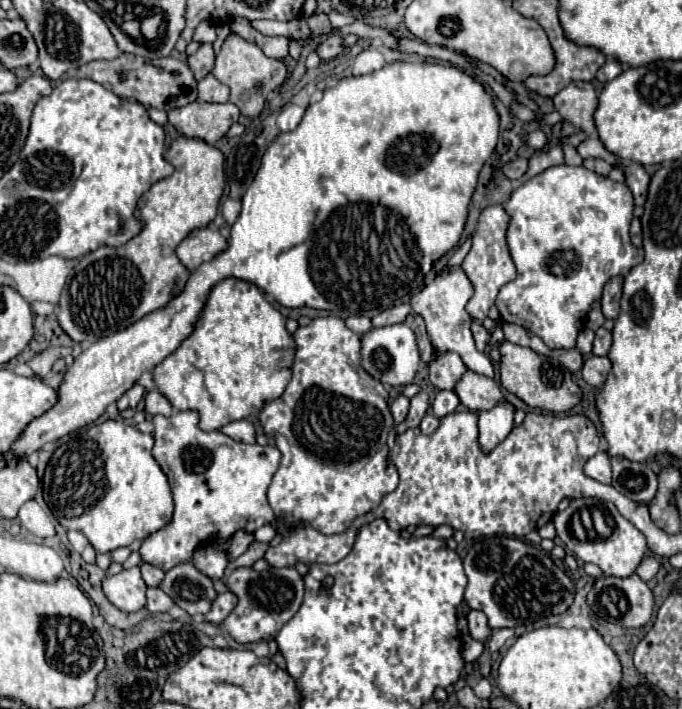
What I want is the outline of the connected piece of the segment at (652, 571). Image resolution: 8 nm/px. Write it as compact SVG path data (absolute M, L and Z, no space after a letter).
M654 555L646 557L646 559L640 563L640 567L636 569L636 575L640 575L644 581L654 579L654 577L656 577L656 573L658 573L658 561L654 559Z

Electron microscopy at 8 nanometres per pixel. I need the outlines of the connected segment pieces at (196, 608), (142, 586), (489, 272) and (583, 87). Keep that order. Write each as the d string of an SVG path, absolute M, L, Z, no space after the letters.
M182 563L170 569L160 583L160 589L186 613L206 613L216 597L212 581L192 563Z
M140 567L124 569L118 575L106 577L102 581L102 589L106 597L112 601L112 605L116 605L118 609L140 611L146 605L146 583L142 581Z
M502 205L486 207L482 211L482 215L480 215L476 233L472 237L472 249L470 249L468 257L462 263L462 271L468 275L468 279L470 279L472 287L474 287L474 295L468 301L466 309L474 319L480 319L480 321L488 315L488 309L494 303L500 287L516 277L516 267L514 267L514 261L510 257L508 243L506 243L508 223L510 223L510 215L504 211Z
M576 81L554 95L554 107L564 121L580 127L584 133L594 135L594 113L598 109L598 95L592 83Z

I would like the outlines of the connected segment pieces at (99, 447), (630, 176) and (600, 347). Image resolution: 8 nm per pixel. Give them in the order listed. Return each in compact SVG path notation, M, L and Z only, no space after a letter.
M104 421L78 431L64 441L52 455L44 473L44 499L66 529L76 529L86 535L98 553L112 553L118 547L130 547L134 541L144 541L152 533L164 529L174 513L172 491L168 479L152 457L154 437L118 421Z
M626 163L620 167L626 175L626 183L634 195L634 203L636 205L644 205L646 195L648 195L648 185L650 185L650 175L646 173L646 169L638 163Z
M600 327L596 331L596 339L594 339L594 355L608 355L610 351L610 345L612 345L612 333L604 327Z

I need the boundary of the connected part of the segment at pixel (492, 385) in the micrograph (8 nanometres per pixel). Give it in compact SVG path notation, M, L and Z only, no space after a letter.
M466 371L456 385L456 395L470 411L490 411L500 403L506 403L506 397L500 391L500 385L484 375Z

